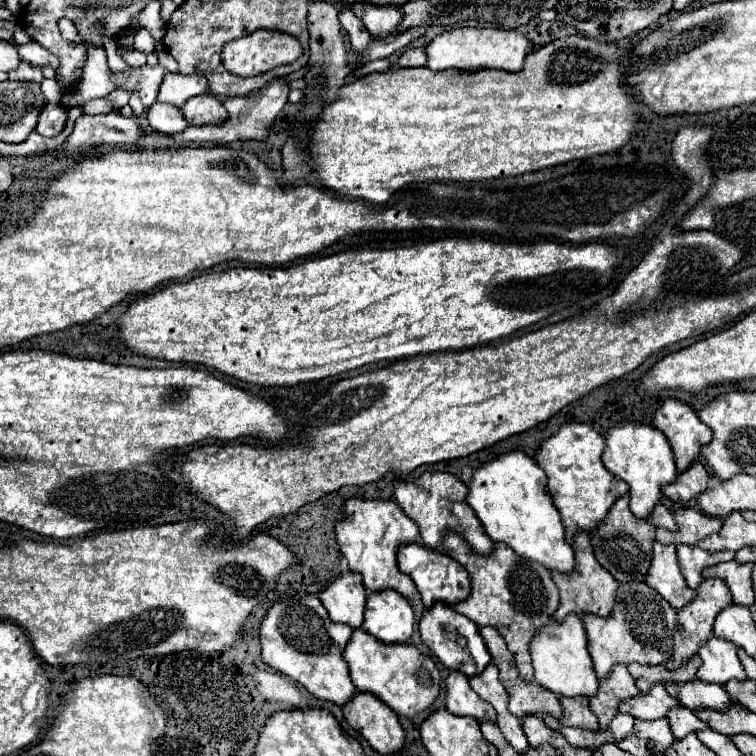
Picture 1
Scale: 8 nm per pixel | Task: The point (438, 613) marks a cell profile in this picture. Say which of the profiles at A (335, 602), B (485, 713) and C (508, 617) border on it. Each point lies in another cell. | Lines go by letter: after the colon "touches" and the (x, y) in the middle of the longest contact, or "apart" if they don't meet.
A: apart
B: touches (460, 672)
C: touches (466, 617)

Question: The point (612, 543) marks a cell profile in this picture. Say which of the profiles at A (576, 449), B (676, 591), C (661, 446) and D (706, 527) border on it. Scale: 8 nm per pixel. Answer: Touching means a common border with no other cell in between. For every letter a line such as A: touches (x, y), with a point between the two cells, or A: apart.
A: touches (608, 512)
B: touches (650, 560)
C: touches (635, 515)
D: touches (668, 529)

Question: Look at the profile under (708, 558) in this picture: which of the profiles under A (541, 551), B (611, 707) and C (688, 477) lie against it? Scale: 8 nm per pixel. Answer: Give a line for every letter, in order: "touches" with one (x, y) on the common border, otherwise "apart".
A: apart
B: apart
C: apart

